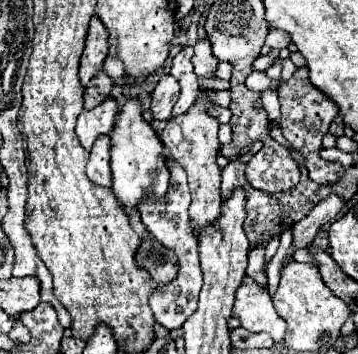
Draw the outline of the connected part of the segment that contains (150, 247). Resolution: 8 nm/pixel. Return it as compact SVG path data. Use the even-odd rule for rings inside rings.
M148 235L140 243L136 251L136 261L140 267L148 269L148 273L156 283L172 281L178 271L178 259L172 253L172 249L166 249L164 245L160 245L156 239L152 239L152 235Z

